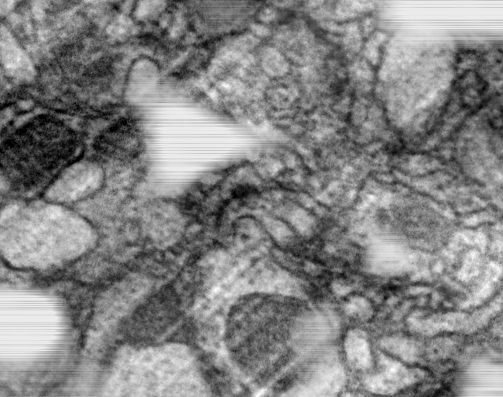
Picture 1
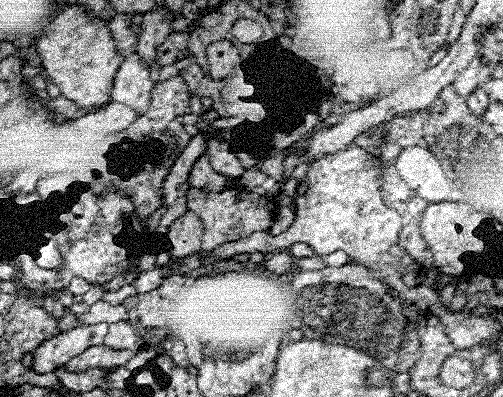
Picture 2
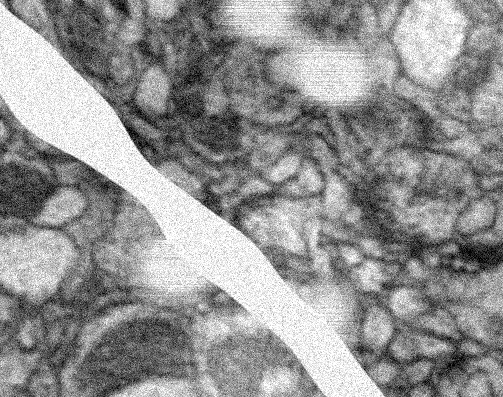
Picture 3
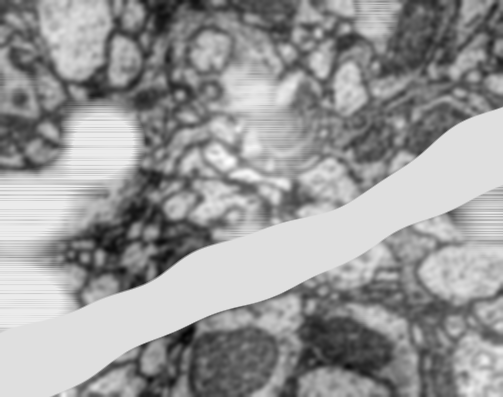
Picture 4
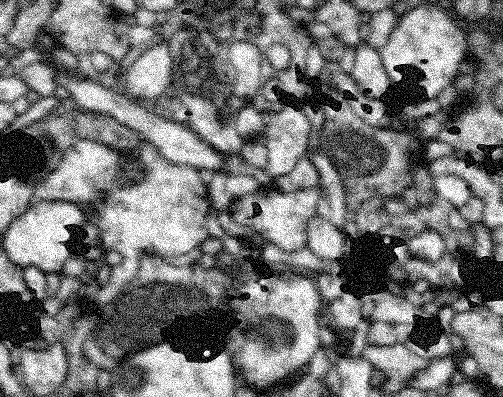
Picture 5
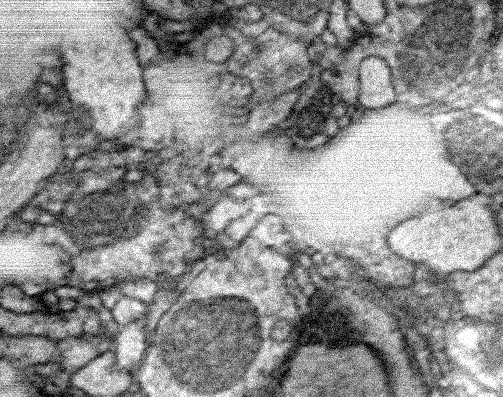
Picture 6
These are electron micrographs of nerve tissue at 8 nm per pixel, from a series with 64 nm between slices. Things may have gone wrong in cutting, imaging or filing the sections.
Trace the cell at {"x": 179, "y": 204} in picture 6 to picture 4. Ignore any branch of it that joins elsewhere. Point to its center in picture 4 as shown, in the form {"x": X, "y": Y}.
{"x": 139, "y": 114}

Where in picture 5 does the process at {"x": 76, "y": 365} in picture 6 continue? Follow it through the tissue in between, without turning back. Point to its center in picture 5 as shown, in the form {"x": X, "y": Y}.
{"x": 380, "y": 334}

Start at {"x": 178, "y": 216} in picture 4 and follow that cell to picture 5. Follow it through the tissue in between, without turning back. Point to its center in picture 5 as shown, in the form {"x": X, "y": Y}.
{"x": 324, "y": 240}

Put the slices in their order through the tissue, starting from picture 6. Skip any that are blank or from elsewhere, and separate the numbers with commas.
6, 1, 4, 3, 2, 5

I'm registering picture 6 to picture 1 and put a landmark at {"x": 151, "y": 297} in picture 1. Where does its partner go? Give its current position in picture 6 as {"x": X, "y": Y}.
{"x": 336, "y": 299}

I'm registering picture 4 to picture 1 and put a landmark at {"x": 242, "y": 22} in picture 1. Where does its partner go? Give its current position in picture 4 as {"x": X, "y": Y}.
{"x": 245, "y": 13}

